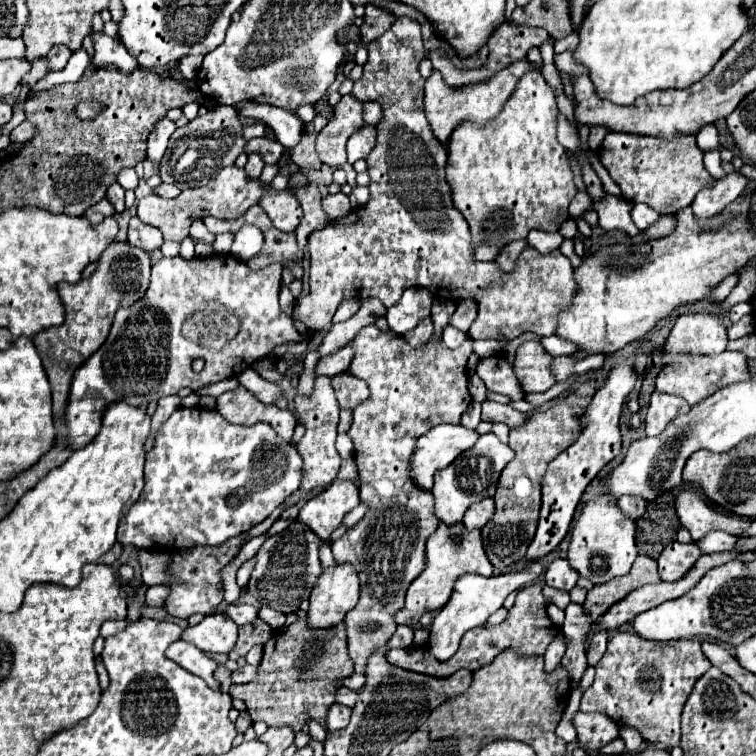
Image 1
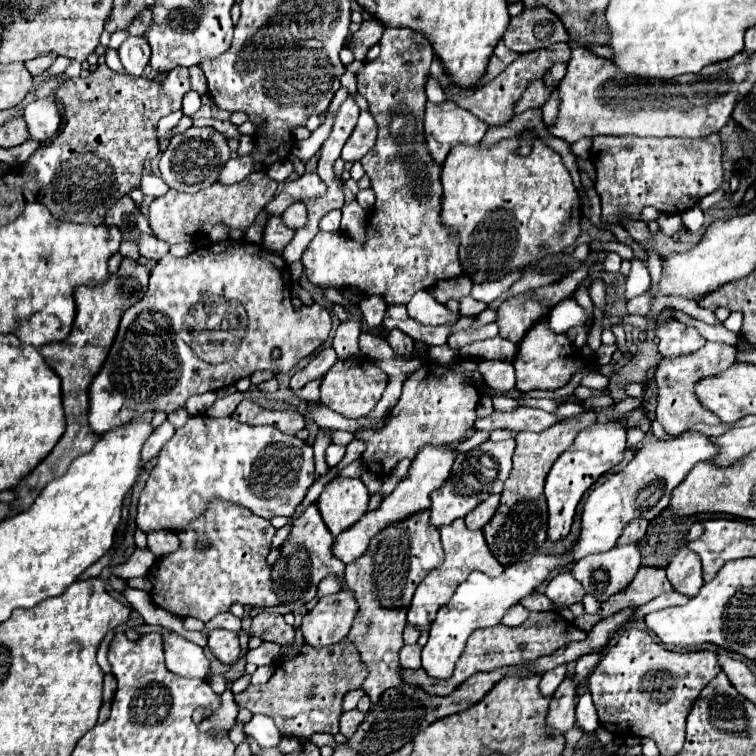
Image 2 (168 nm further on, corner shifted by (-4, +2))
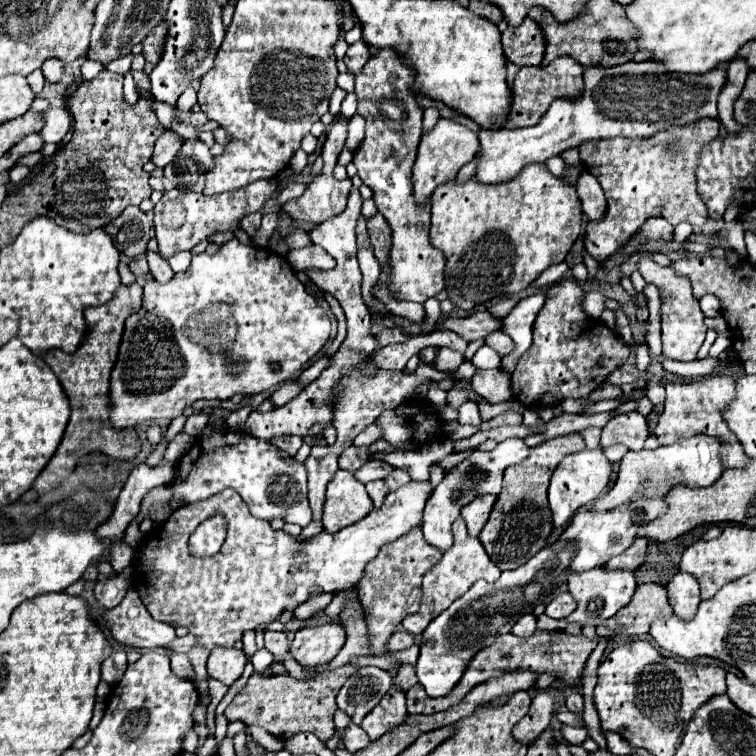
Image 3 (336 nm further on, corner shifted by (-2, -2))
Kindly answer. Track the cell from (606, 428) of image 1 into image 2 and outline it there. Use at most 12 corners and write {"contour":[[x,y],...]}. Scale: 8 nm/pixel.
{"contour":[[622,420],[596,422],[546,478],[548,540],[562,540],[584,492],[624,458]]}

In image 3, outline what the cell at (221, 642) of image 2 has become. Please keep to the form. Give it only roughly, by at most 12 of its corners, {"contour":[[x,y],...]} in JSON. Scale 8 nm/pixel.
{"contour":[[216,648],[208,674],[224,686],[242,676],[242,650]]}

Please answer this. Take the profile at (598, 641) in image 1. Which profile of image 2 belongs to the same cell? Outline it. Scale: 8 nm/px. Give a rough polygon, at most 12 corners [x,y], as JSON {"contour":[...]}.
{"contour":[[584,654],[576,664],[578,684],[584,684],[588,674],[596,668],[602,654]]}

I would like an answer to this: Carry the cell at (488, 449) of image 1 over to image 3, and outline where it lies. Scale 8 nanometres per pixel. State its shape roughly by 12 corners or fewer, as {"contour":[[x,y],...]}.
{"contour":[[524,440],[474,450],[426,502],[426,542],[446,552],[452,522],[474,496],[500,494],[504,470],[528,458]]}

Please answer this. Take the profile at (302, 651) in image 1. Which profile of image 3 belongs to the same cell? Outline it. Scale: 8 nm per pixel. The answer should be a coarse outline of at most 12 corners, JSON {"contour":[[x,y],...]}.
{"contour":[[346,664],[304,682],[254,674],[224,716],[278,738],[334,736]]}

